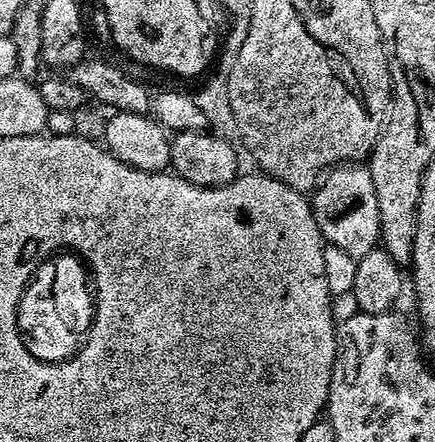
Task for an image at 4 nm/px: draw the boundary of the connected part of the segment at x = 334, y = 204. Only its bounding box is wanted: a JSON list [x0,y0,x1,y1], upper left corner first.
[312,161,382,261]

